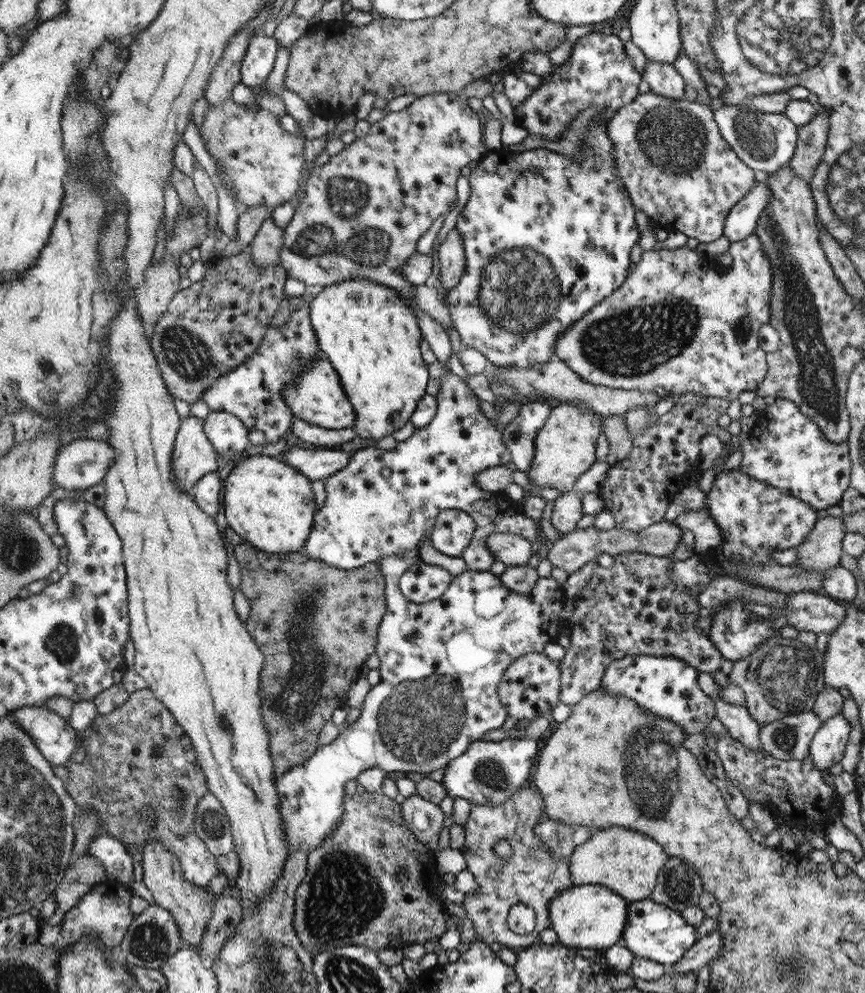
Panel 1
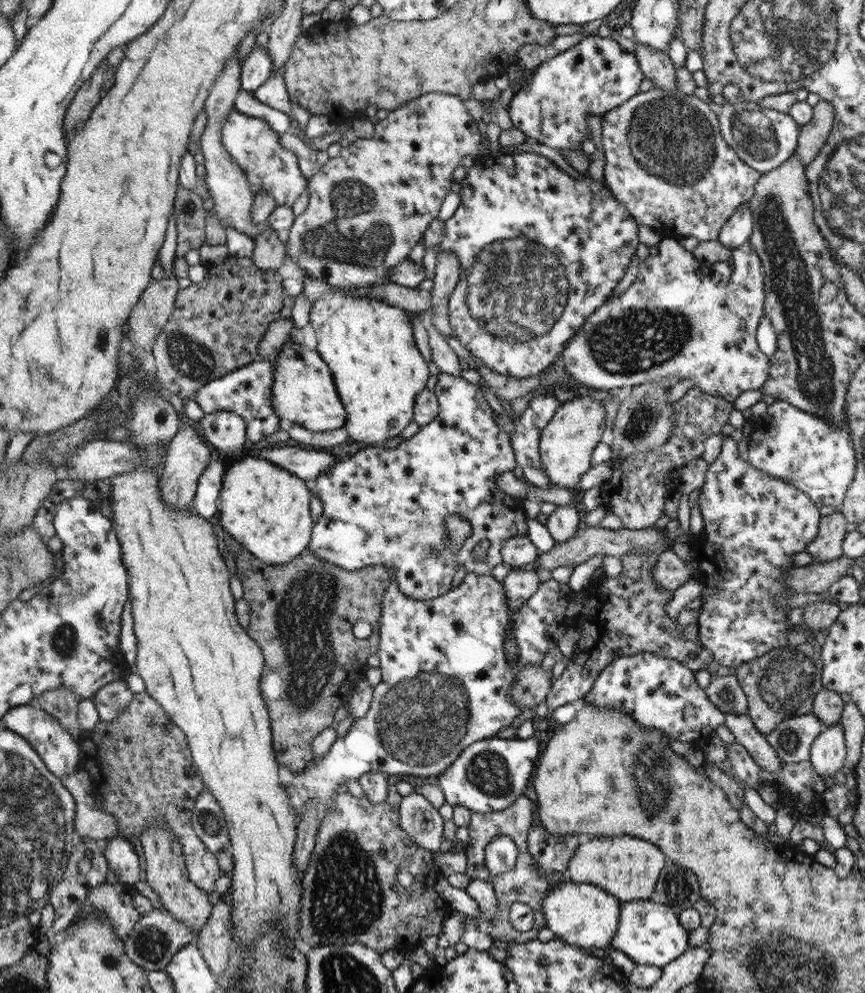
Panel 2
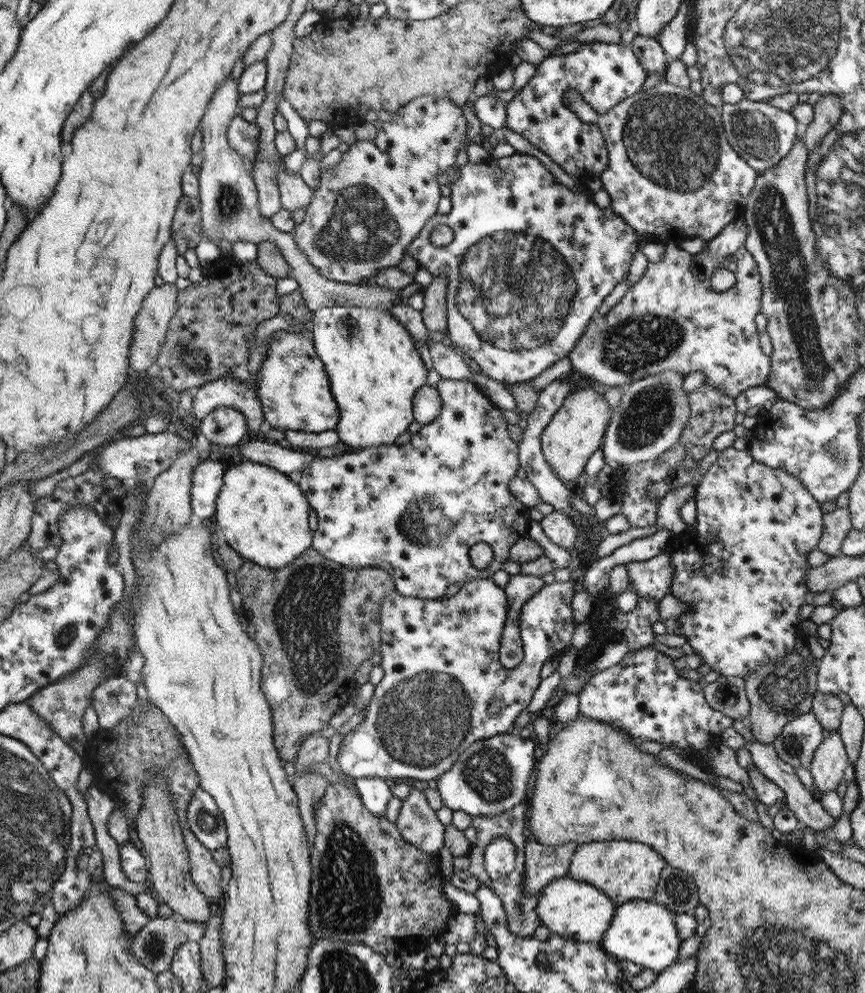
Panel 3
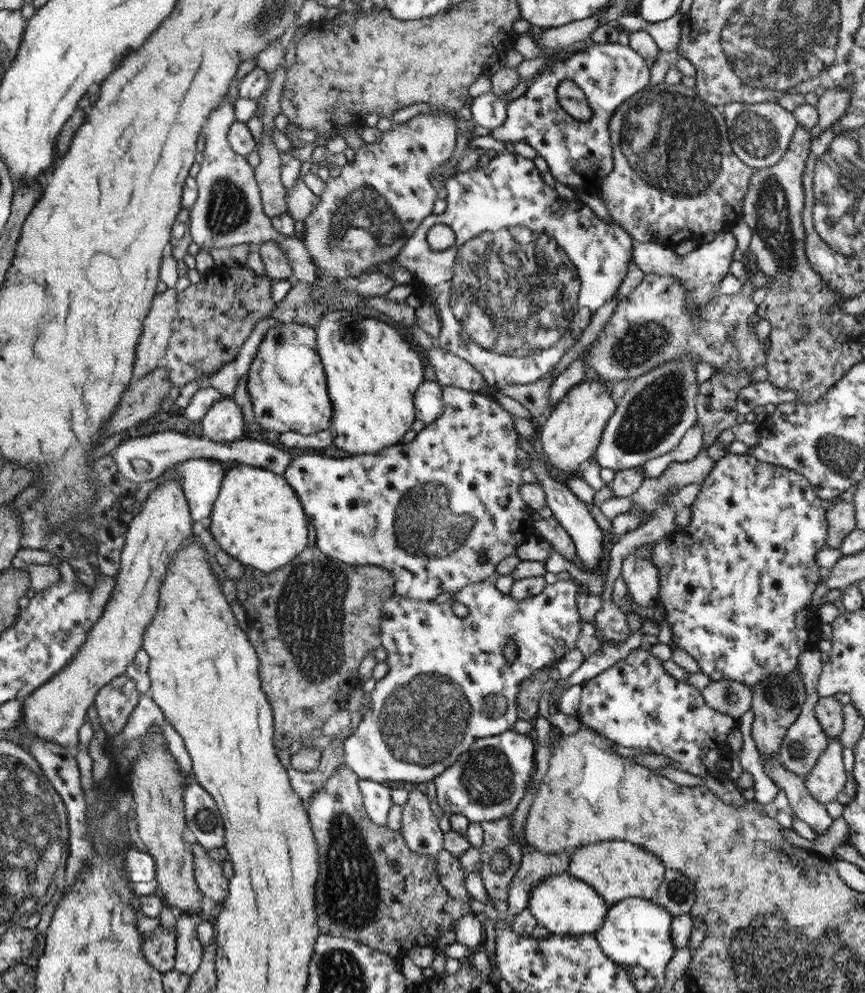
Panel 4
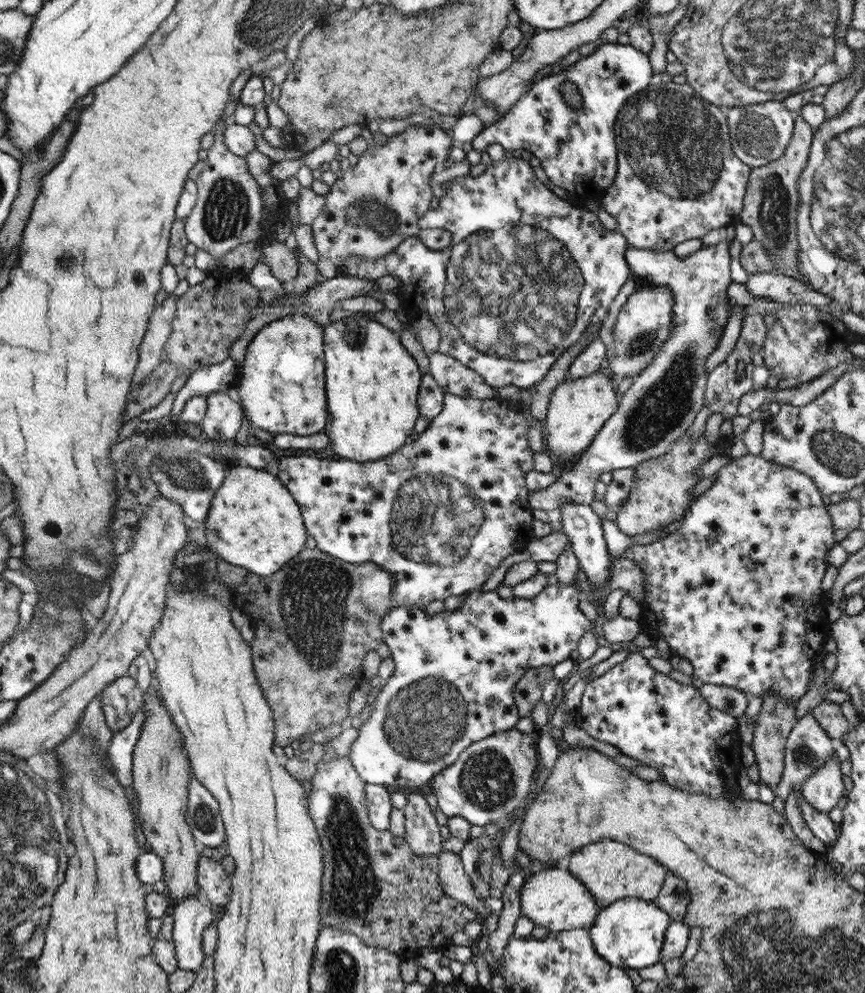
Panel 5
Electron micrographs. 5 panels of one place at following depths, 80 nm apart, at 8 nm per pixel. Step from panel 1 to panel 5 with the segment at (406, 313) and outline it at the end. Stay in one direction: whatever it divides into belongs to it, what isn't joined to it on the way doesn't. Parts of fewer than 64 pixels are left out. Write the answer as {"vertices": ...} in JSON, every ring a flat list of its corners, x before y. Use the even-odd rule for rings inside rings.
{"vertices":[[359,314,331,321,324,328,327,407,330,409,330,419,324,433,329,438,330,448,338,454,338,458,356,462,372,462,395,454,402,444,406,444,414,430,414,420,420,416,418,392,422,374,416,360,400,344,398,334]]}

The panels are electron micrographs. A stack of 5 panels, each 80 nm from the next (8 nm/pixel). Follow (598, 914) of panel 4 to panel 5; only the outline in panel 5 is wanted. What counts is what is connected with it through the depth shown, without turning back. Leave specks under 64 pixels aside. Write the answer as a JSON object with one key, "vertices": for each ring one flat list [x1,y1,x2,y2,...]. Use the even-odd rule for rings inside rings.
{"vertices":[[542,870,530,874,522,885,520,905,522,913,527,916,535,926,544,926,555,932,569,931,585,928,590,930,595,923,596,915,600,913,600,906,596,905,596,898,587,889,583,881,578,880,569,870]]}

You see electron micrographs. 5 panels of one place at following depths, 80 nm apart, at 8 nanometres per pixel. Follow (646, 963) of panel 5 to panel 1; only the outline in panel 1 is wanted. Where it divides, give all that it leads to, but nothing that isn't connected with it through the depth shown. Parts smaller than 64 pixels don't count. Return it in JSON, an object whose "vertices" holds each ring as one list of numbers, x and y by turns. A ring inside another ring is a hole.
{"vertices":[[651,899,632,901,623,932,626,948,635,956,646,958,658,964,675,964,686,952,698,943,698,928,688,924,681,912,656,904]]}

